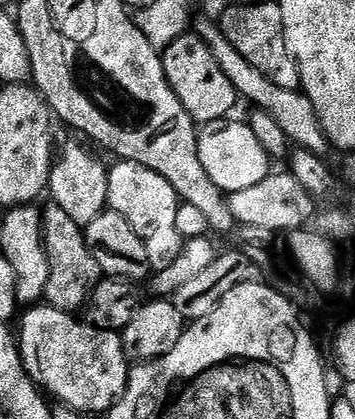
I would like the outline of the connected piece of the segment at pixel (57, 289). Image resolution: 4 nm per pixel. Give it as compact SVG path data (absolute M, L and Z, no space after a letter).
M50 202L47 205L42 208L42 237L46 240L50 277L44 300L51 308L74 314L79 311L77 308L87 307L96 287L94 279L100 276L98 264L90 253L83 225L72 222L72 218L68 218L68 214L58 204Z

